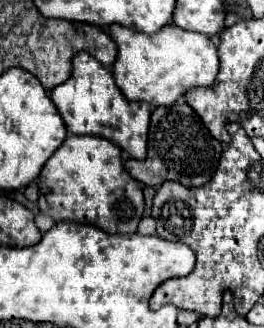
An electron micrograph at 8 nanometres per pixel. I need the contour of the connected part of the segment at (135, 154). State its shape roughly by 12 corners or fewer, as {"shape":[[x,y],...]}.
{"shape":[[77,53],[51,101],[73,135],[145,159],[151,105]]}

